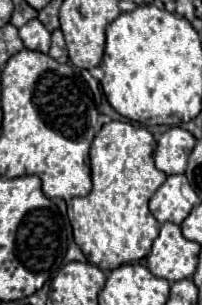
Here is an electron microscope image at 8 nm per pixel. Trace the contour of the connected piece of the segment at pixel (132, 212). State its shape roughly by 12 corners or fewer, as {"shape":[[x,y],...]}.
{"shape":[[112,120],[90,148],[92,192],[67,203],[90,264],[150,254],[166,174],[154,136]]}

